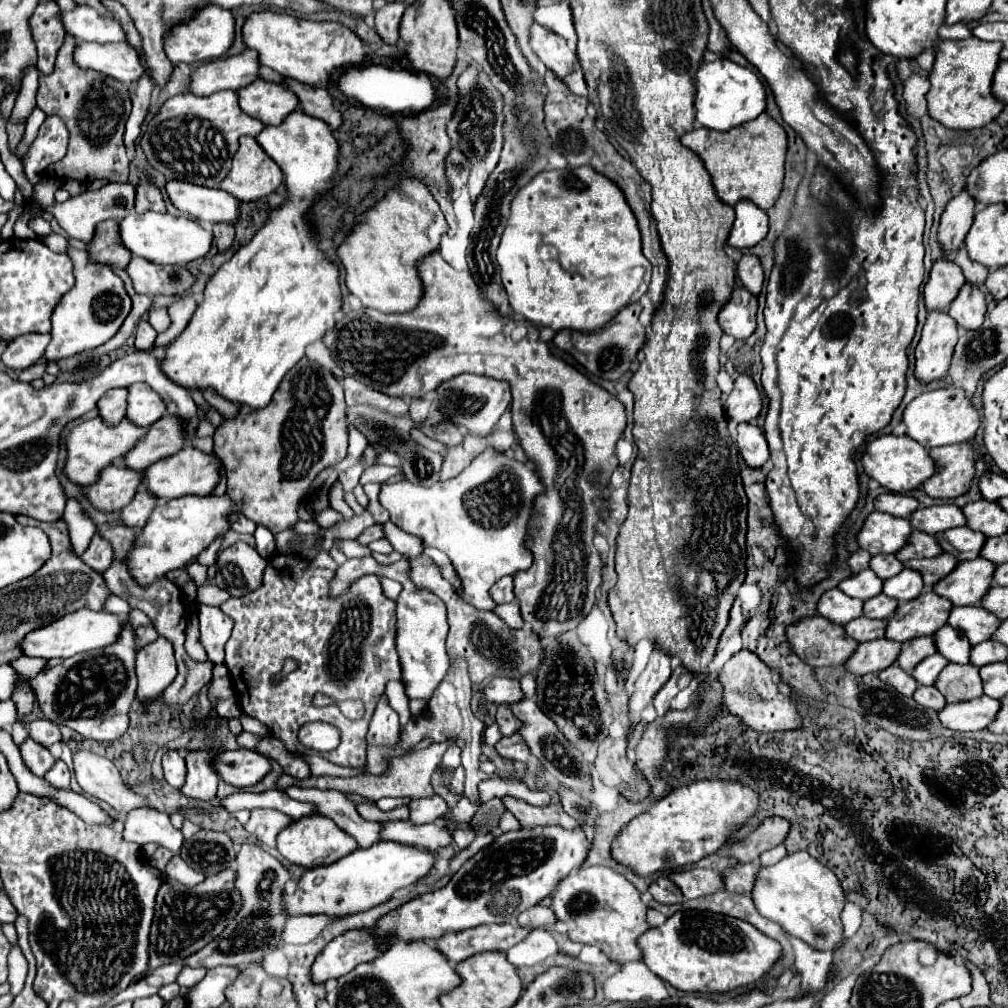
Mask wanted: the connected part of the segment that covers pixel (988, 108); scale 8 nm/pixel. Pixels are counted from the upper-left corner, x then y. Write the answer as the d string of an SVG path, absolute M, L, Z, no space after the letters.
M977 37L963 41L939 41L935 65L929 73L931 89L925 95L929 115L949 129L975 129L993 121L1001 111L1003 103L991 93L993 73L999 65L1001 43L985 43Z

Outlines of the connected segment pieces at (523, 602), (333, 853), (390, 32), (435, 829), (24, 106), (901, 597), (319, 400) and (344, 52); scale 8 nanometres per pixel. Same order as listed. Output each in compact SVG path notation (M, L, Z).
M433 253L421 261L419 275L425 285L425 295L417 309L403 315L385 315L373 309L365 309L363 313L353 311L345 317L345 321L337 323L325 335L323 343L331 347L331 355L337 357L345 375L391 397L423 399L441 381L447 381L459 373L489 375L511 385L513 431L519 437L519 445L523 447L527 459L537 465L535 471L539 473L545 491L533 501L529 535L525 541L527 549L533 553L533 565L521 573L515 573L513 577L501 577L491 587L491 597L495 603L509 603L517 597L523 621L529 621L529 627L541 639L547 635L571 631L591 611L595 603L595 591L601 585L603 559L593 545L593 537L595 523L607 515L605 491L611 473L617 469L615 443L627 425L625 407L619 399L595 385L581 371L563 359L557 359L549 345L537 337L535 325L527 325L527 335L515 341L511 333L517 327L517 321L513 317L505 317L499 313L499 309L493 309L485 297L481 297L481 289L477 289L477 283L469 271L457 271L447 261L443 261L439 253Z
M309 815L309 817L295 819L291 825L287 825L277 835L277 849L287 861L315 869L321 865L331 865L333 861L353 853L357 849L357 841L351 835L347 835L345 831L341 831L329 817Z
M391 1L385 3L375 17L375 29L381 35L381 39L389 45L395 45L399 39L399 23L405 11L405 3L401 1Z
M385 821L385 823L381 823L381 841L385 841L385 839L423 847L433 853L453 841L451 835L447 833L447 827L441 823L415 825L411 821Z
M29 65L23 73L23 85L21 85L21 91L19 91L19 97L15 101L15 107L13 107L13 113L11 113L11 119L13 121L23 121L29 117L31 109L35 107L35 93L37 93L37 77L39 77L39 71L35 65Z
M903 569L901 573L893 575L891 579L885 579L883 583L883 593L889 597L895 597L899 603L915 599L923 591L923 579L921 573Z
M303 357L281 381L273 401L263 409L249 409L241 405L239 413L231 419L223 417L223 423L215 429L215 453L225 465L227 495L233 501L241 501L241 513L267 527L271 533L291 529L299 521L297 507L313 495L313 479L327 467L345 459L347 453L347 423L345 423L345 399L343 387L331 375L329 369L307 361Z
M261 11L253 13L243 25L243 39L249 49L259 53L261 65L267 65L283 77L327 89L329 77L337 69L361 65L367 57L365 45L353 31L337 21L299 21L291 15Z

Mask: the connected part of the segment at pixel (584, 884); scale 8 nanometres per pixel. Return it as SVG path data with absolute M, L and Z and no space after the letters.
M579 867L573 869L567 877L557 883L557 889L551 895L551 907L557 919L569 925L569 939L579 943L589 943L599 947L613 961L641 961L641 951L637 939L649 929L647 925L647 905L641 903L639 891L615 869L611 867Z

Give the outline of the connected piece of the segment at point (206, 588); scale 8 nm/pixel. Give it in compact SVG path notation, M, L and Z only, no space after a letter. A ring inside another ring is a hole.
M205 583L205 585L197 587L197 601L199 601L201 605L215 605L215 607L219 607L219 605L225 603L227 599L229 599L229 593L225 593L225 591L219 589L217 585Z

